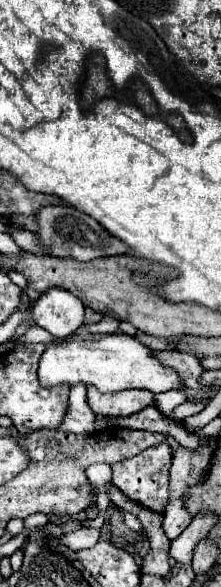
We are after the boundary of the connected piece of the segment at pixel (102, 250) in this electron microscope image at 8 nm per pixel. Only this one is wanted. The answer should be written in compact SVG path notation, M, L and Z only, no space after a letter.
M41 206L33 212L33 218L39 226L35 232L39 238L39 244L51 254L51 256L67 256L75 260L93 260L99 256L115 256L115 254L127 254L129 248L113 238L99 222L95 222L91 216L75 210L73 206Z

